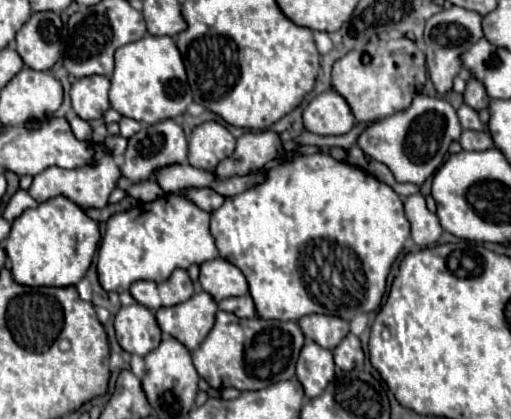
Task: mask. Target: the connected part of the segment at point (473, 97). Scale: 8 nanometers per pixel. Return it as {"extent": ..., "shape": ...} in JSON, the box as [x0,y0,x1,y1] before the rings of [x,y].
{"extent":[464,77,490,111],"shape":[[[468,77],[466,81],[466,91],[464,91],[464,103],[470,105],[474,111],[486,109],[490,99],[486,95],[486,89],[482,85],[482,81],[478,81],[476,77]]]}

